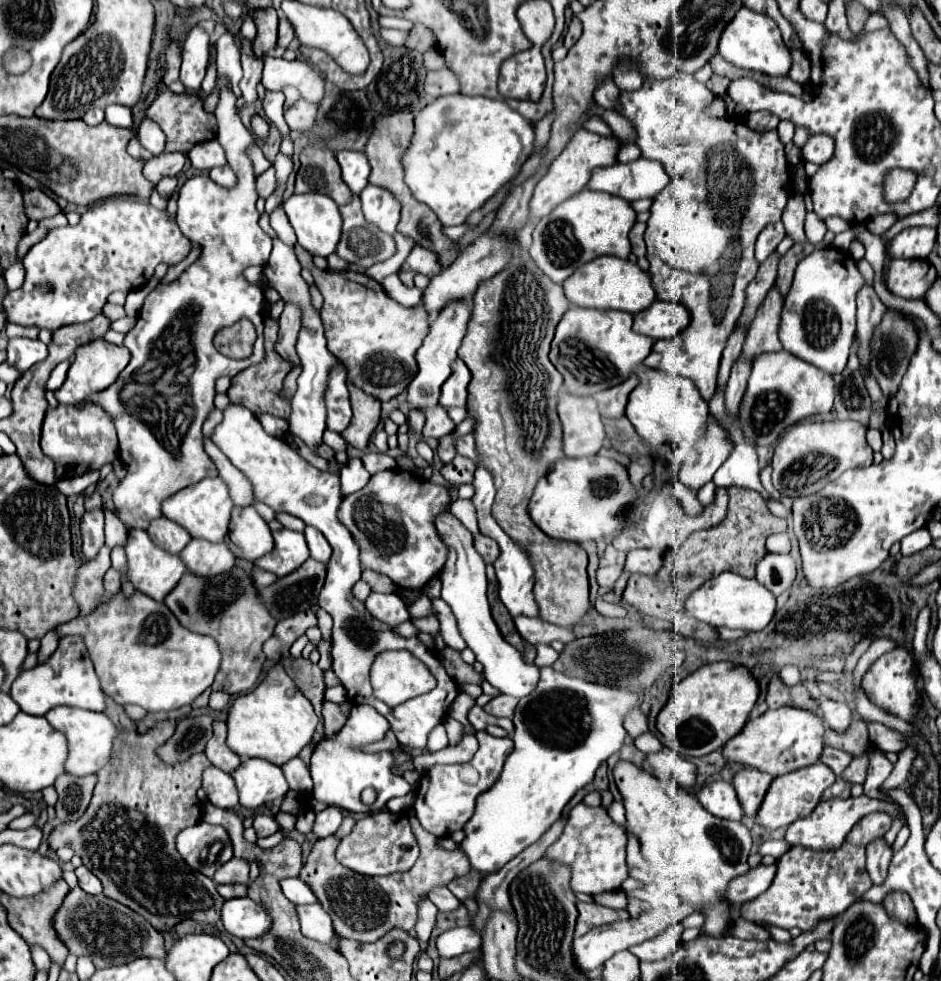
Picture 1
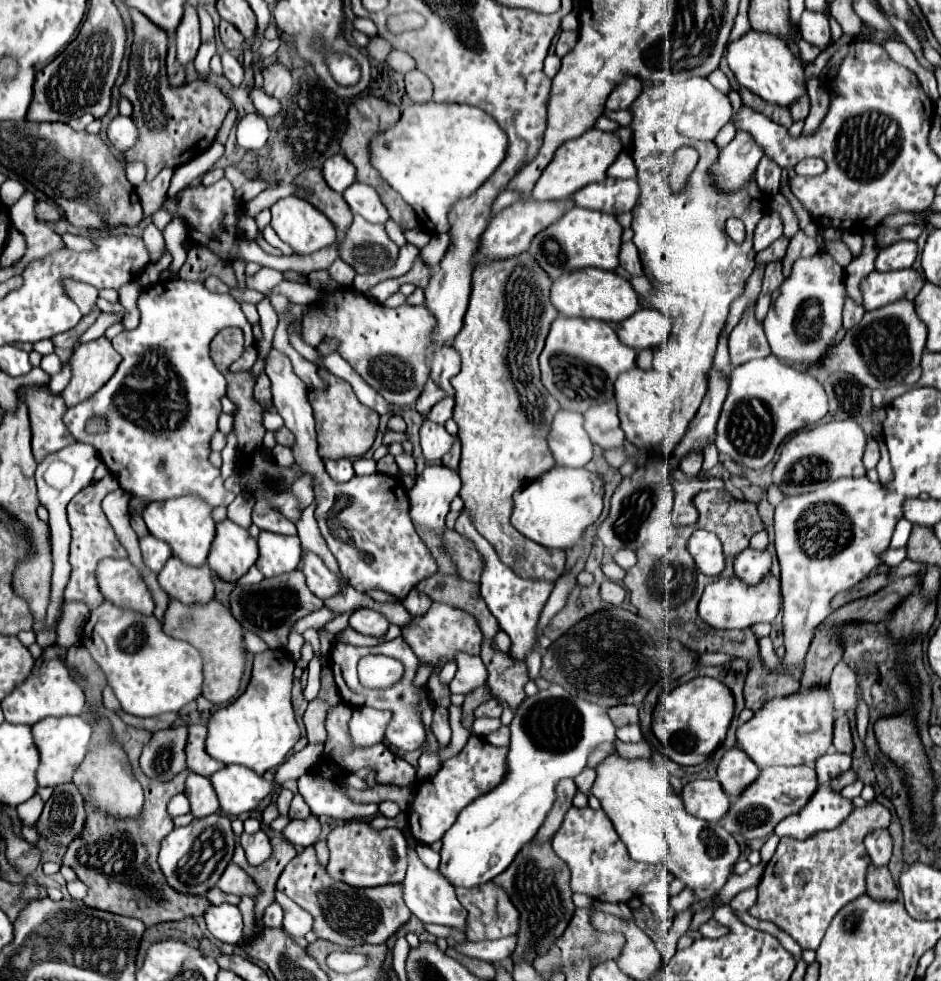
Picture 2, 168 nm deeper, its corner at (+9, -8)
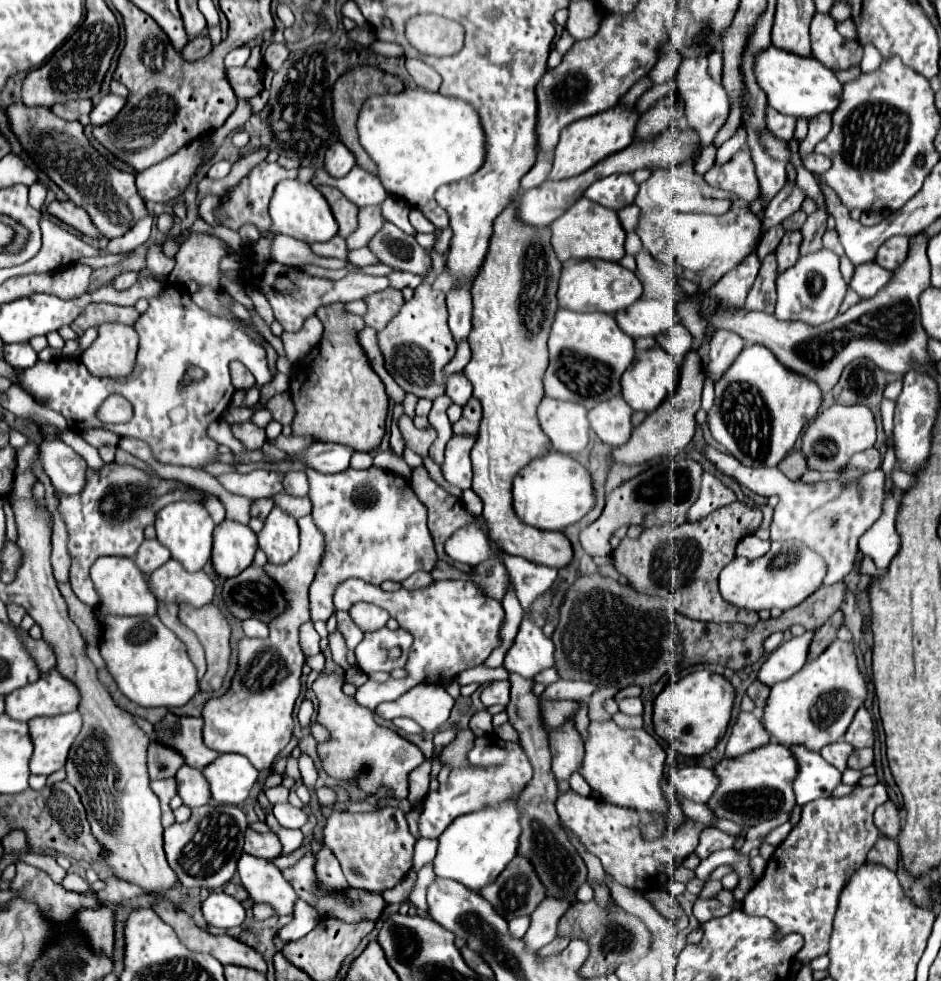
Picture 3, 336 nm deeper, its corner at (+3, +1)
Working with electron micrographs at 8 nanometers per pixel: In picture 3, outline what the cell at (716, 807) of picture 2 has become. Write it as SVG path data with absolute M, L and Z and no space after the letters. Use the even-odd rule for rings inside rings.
M684 766L670 776L670 782L684 798L702 804L706 804L718 788L718 778L710 768L704 766Z

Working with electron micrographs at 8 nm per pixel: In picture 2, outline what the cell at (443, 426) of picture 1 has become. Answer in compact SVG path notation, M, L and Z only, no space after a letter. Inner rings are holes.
M444 397L442 401L438 401L426 415L426 421L444 425L450 417L452 417L452 407L454 407L454 399L452 397Z

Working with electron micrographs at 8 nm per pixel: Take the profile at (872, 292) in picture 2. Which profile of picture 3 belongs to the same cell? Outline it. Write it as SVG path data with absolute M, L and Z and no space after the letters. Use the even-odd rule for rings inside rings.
M866 262L862 266L854 268L854 276L850 280L850 288L860 296L860 298L870 298L874 296L888 280L890 272L876 262Z

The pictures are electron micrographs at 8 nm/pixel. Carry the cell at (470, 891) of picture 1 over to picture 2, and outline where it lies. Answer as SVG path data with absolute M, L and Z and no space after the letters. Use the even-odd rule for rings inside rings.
M492 881L480 889L454 889L458 901L468 911L466 937L468 941L510 937L518 931L518 911L508 895Z

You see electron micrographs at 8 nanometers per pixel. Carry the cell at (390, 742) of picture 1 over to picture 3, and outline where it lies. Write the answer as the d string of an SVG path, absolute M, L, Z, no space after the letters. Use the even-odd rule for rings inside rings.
M322 672L314 682L314 692L320 700L316 720L330 732L330 738L316 746L324 772L336 780L346 780L350 786L358 786L368 794L378 786L388 786L394 790L396 800L404 800L408 796L408 774L426 760L424 754L398 732L376 724L372 710L362 708L352 696L346 696L342 684L344 678L330 672Z

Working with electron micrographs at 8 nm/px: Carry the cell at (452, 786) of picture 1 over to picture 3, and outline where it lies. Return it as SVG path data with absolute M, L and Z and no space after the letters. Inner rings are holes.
M496 734L476 738L474 748L468 752L468 760L474 768L452 770L450 780L426 796L424 812L418 820L418 834L422 838L438 838L458 816L482 810L486 806L498 808L502 800L510 800L510 796L516 796L532 780L532 766L520 744L506 742Z

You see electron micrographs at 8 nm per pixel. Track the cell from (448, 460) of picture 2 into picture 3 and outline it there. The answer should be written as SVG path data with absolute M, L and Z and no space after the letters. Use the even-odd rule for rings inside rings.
M472 396L472 398L470 398L470 404L464 406L462 418L452 424L454 434L478 434L480 418L482 418L482 406L480 406L478 400L474 400L474 396Z

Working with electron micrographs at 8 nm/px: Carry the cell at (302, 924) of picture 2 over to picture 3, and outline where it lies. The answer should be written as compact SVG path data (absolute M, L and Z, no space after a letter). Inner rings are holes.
M244 852L238 860L238 874L254 902L270 904L278 916L292 914L298 896L274 864Z

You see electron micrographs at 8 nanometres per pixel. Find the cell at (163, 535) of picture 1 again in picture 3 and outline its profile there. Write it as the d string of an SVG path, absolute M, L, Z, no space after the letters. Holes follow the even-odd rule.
M146 540L134 556L134 562L138 564L144 576L152 574L156 568L160 568L168 560L170 560L170 552L158 540Z

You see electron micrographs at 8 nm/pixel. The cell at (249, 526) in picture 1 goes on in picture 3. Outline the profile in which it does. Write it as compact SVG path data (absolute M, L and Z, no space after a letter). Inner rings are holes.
M224 520L214 528L214 548L212 566L222 578L238 576L252 564L254 552L258 548L256 534L238 522Z

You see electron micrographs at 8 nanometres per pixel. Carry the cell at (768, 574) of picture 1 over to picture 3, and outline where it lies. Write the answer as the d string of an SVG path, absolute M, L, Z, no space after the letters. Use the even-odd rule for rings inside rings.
M746 536L740 540L738 548L736 548L736 556L744 556L744 558L760 558L770 550L770 542L768 540L760 540L758 536Z

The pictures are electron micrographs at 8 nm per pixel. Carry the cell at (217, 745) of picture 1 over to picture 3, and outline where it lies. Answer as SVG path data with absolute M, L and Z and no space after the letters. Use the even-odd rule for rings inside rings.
M168 712L164 720L154 724L152 740L174 748L188 766L202 770L218 758L218 752L202 742L202 724L202 718L182 718Z

